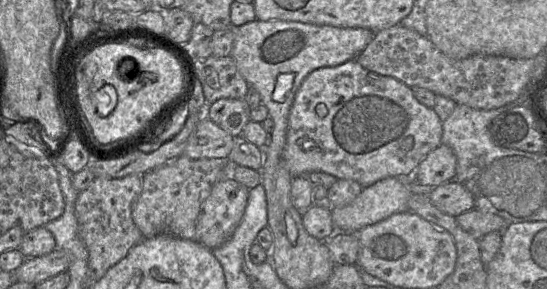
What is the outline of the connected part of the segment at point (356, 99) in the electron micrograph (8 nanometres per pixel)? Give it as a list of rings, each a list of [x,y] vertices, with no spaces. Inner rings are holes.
[[[356,59],[349,60],[339,66],[323,67],[309,73],[296,92],[288,118],[288,129],[285,143],[286,167],[293,177],[306,176],[310,172],[320,171],[331,174],[337,179],[348,179],[358,182],[363,188],[388,177],[410,178],[420,162],[435,148],[442,144],[443,126],[439,116],[432,108],[424,106],[414,96],[412,88],[389,76],[383,76],[363,68]],[[406,138],[413,139],[411,149],[404,150],[401,143]]]

